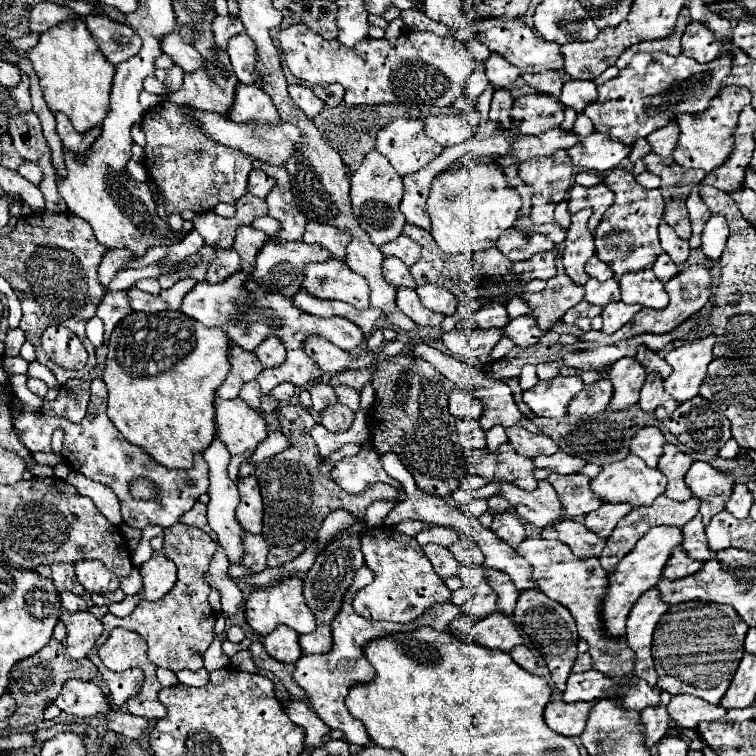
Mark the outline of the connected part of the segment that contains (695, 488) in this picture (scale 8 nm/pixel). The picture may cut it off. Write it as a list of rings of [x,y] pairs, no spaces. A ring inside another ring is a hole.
[[[693,462],[685,474],[685,484],[691,488],[693,496],[701,500],[699,512],[703,516],[703,524],[707,526],[709,520],[725,508],[735,478],[729,472],[715,470],[707,462]]]

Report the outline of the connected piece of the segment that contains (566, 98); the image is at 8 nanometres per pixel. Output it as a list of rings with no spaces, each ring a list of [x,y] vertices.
[[[569,80],[563,84],[563,92],[559,96],[561,104],[583,112],[587,104],[591,104],[597,98],[597,86],[591,80]]]

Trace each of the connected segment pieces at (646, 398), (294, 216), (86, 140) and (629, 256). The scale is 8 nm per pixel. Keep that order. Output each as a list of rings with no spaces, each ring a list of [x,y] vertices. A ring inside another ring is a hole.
[[[651,372],[641,390],[639,408],[643,412],[655,412],[659,406],[663,406],[667,412],[673,412],[677,408],[677,402],[663,390],[663,380],[655,372]]]
[[[259,164],[259,168],[277,180],[275,188],[265,198],[269,204],[269,216],[281,222],[281,232],[277,232],[277,236],[273,236],[273,242],[303,240],[303,232],[305,232],[309,218],[305,214],[301,214],[301,210],[295,206],[289,174],[285,172],[285,168],[269,166],[269,164]]]
[[[57,112],[55,118],[57,118],[57,134],[63,142],[63,148],[73,152],[77,158],[83,158],[87,154],[87,150],[91,148],[93,140],[97,140],[97,136],[101,134],[101,126],[95,126],[89,132],[79,134],[79,132],[75,132],[73,124],[69,122],[69,118],[65,114]]]
[[[615,168],[605,178],[603,184],[609,186],[609,190],[615,194],[613,206],[605,212],[601,224],[595,230],[595,248],[597,258],[611,266],[615,272],[615,278],[619,280],[627,272],[639,272],[653,266],[653,260],[663,252],[657,238],[657,226],[663,216],[663,196],[659,190],[645,190],[641,188],[631,170],[627,168]]]

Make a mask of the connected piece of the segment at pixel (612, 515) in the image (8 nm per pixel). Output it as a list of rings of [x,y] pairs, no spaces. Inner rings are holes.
[[[603,504],[599,510],[593,510],[585,516],[585,526],[597,536],[609,538],[617,522],[631,512],[631,504]]]

